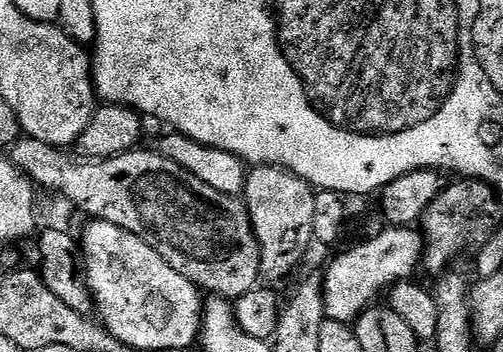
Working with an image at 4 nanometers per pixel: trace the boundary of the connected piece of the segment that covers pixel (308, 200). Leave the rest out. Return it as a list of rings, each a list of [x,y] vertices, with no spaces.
[[[255,166],[249,171],[250,179],[246,182],[246,195],[244,201],[246,203],[246,210],[250,214],[250,219],[254,225],[254,231],[258,236],[258,243],[262,248],[262,272],[268,279],[270,278],[286,278],[298,265],[302,262],[302,257],[310,250],[310,245],[315,245],[316,239],[314,236],[314,217],[316,216],[316,190],[309,182],[305,182],[300,176],[296,176],[291,170],[284,170],[280,166]]]

